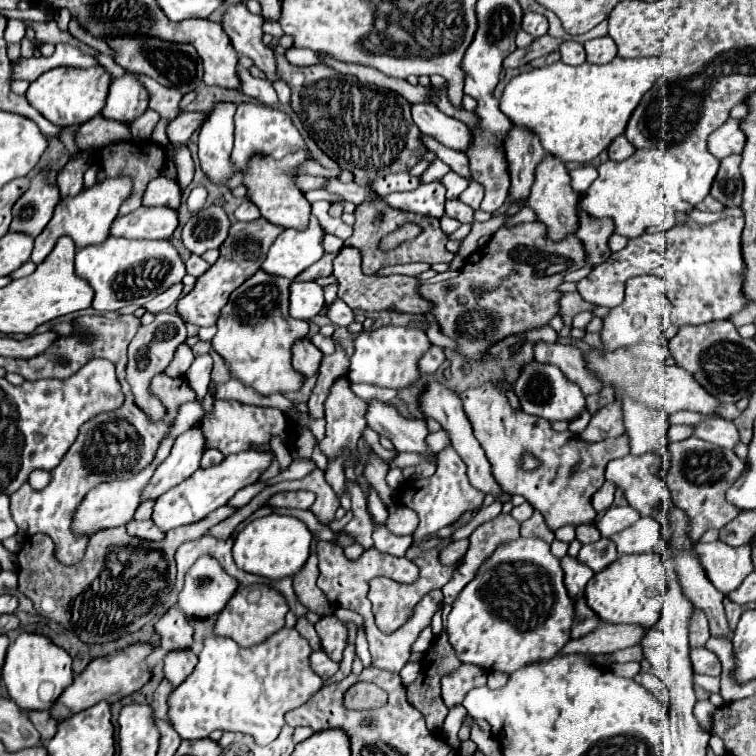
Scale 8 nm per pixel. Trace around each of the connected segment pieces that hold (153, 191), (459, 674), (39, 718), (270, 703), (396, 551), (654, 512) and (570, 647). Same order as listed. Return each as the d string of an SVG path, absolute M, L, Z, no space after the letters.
M156 177L150 181L144 197L142 197L144 207L170 207L178 209L180 205L180 187L178 181L168 179L168 177Z
M468 665L468 669L456 669L444 679L444 693L442 699L448 709L462 703L466 693L474 687L486 685L486 671L476 665Z
M24 711L24 713L30 717L30 721L34 723L34 727L40 731L42 743L46 743L50 737L54 737L58 721L52 719L48 711Z
M286 627L264 641L264 645L246 649L232 639L208 637L204 641L204 649L198 655L196 669L168 695L168 719L182 739L202 739L208 737L214 729L222 729L252 735L258 745L266 745L278 737L284 725L284 715L290 709L300 707L322 687L322 679L308 665L310 653L312 649L308 641L296 629Z
M372 519L372 527L374 527L372 541L374 541L374 547L378 551L390 553L390 555L396 555L396 557L404 557L406 549L412 545L412 535L410 537L396 537L384 525L376 523L374 519Z
M648 451L644 455L626 455L620 459L612 459L606 465L606 481L614 483L624 491L624 497L628 503L638 509L644 517L654 517L662 525L662 537L668 539L668 509L670 509L670 491L666 489L666 483L662 477L658 477L658 467L660 467L660 455L654 451Z
M604 623L602 627L588 633L586 637L568 641L566 649L562 649L562 653L588 653L588 655L614 653L620 649L638 645L646 633L648 633L648 629L642 625L610 625L610 623Z

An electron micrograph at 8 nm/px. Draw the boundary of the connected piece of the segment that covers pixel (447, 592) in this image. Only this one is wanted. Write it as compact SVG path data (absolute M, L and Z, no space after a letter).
M500 513L494 521L486 521L484 525L478 525L474 533L468 537L470 545L466 555L462 557L456 573L452 575L450 583L442 589L444 603L452 603L458 593L472 581L478 565L492 553L494 545L500 545L502 541L518 539L520 537L520 523L508 513Z

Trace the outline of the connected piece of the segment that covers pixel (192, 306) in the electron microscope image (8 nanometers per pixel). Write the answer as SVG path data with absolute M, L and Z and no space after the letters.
M262 217L252 223L234 223L230 227L230 235L226 237L226 241L220 247L218 261L202 277L198 277L194 289L178 301L178 315L182 317L182 321L194 323L198 327L216 325L220 309L228 303L230 293L234 289L238 289L248 277L252 277L260 269L270 245L280 235L280 231L282 231L280 227L270 225L270 221L266 221Z

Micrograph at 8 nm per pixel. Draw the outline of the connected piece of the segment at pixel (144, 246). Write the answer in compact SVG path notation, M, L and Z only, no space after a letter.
M108 237L102 245L76 251L76 275L94 289L96 311L118 311L130 301L152 299L170 285L182 281L186 267L170 241L126 241Z

